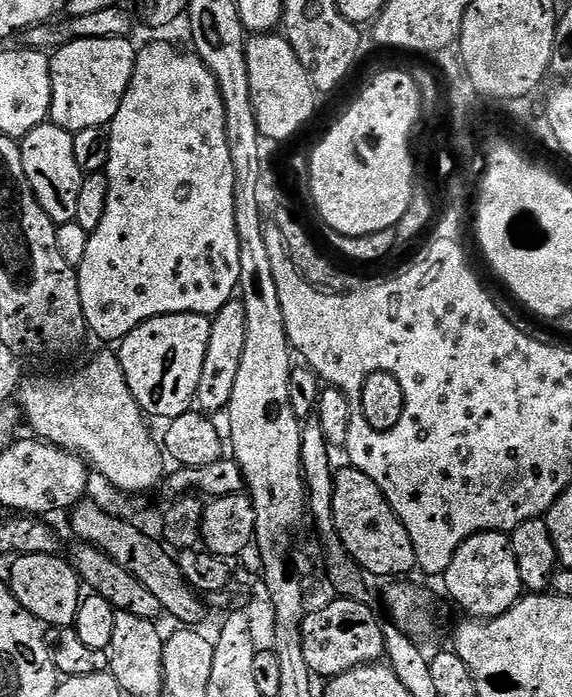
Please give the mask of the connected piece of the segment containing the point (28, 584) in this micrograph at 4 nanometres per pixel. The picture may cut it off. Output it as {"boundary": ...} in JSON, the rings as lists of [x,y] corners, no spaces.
{"boundary":[[[17,555],[10,587],[18,602],[22,602],[22,606],[26,606],[26,610],[30,610],[30,614],[35,616],[41,625],[53,628],[71,628],[75,625],[82,599],[82,581],[63,555]]]}

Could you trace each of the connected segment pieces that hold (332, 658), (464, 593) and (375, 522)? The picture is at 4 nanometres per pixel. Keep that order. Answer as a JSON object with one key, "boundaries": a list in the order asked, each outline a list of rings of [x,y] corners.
{"boundaries":[[[[332,598],[325,608],[317,612],[309,611],[300,623],[300,638],[302,640],[302,655],[306,658],[306,666],[310,666],[313,677],[331,678],[349,672],[351,668],[361,668],[363,664],[374,664],[385,659],[383,623],[376,617],[372,604]]],[[[496,531],[472,535],[455,552],[442,583],[467,617],[486,620],[501,616],[521,599],[524,592],[511,537]]],[[[351,466],[337,471],[333,478],[334,526],[340,535],[342,546],[356,560],[369,577],[388,576],[387,578],[407,577],[408,571],[416,568],[414,542],[406,534],[406,526],[394,514],[386,502],[382,490],[362,474],[362,470]]]]}

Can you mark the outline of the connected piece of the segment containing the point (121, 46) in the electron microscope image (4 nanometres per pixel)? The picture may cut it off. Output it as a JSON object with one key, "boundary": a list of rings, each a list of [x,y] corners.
{"boundary":[[[86,38],[69,39],[64,45],[61,43],[50,56],[53,88],[51,123],[73,134],[111,124],[132,81],[138,51],[132,42],[128,38]]]}

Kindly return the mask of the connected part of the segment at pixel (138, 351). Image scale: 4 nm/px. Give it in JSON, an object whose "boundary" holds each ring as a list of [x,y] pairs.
{"boundary":[[[202,314],[155,316],[154,319],[139,324],[129,336],[119,341],[120,369],[141,412],[149,417],[161,416],[161,421],[167,422],[190,411],[196,399],[198,378],[202,378],[202,362],[206,362],[206,346],[210,346],[211,325],[211,319]]]}

